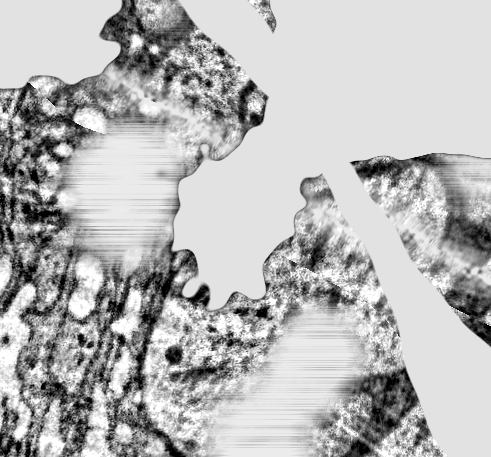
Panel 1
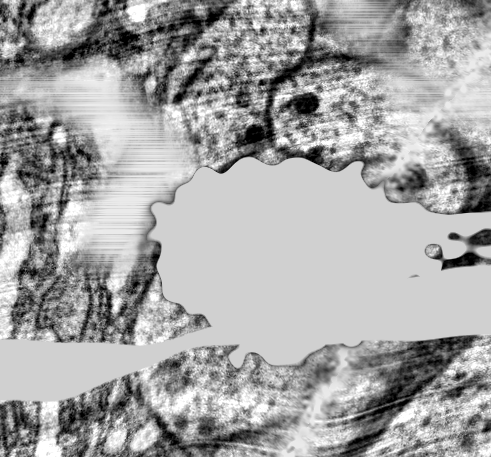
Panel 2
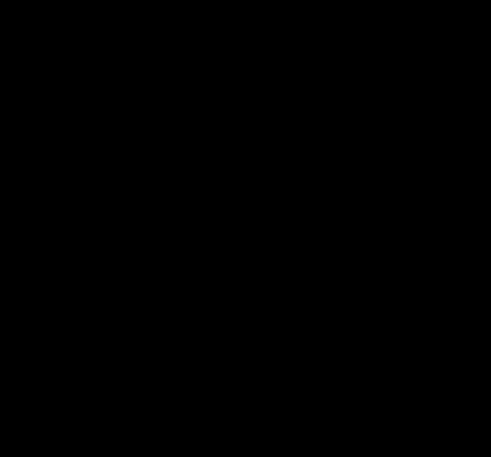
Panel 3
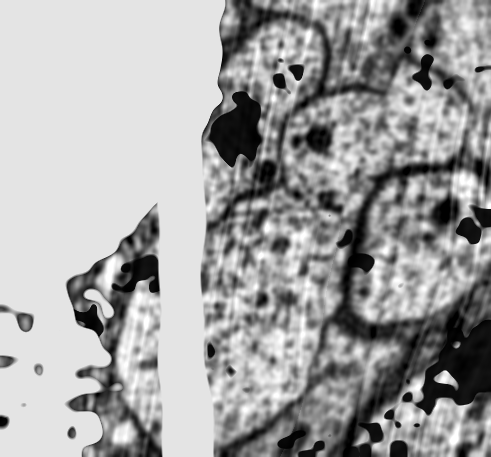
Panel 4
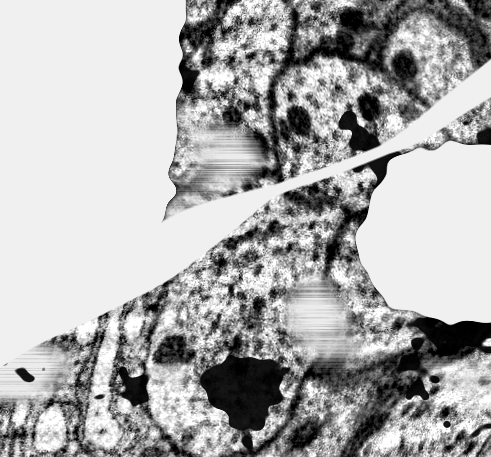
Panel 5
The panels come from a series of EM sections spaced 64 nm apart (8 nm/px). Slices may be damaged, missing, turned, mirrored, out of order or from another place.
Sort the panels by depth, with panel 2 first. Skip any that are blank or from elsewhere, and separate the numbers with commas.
2, 4, 1, 5

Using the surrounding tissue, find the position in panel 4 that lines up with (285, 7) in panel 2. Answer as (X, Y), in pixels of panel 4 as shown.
(299, 35)

